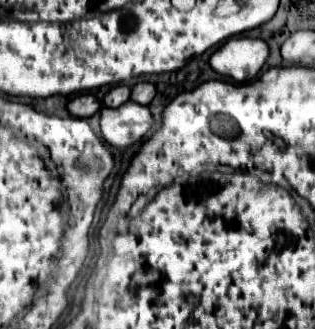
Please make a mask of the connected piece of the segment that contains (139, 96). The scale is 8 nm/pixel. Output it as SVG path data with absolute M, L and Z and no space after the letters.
M139 82L139 84L133 86L133 96L131 96L133 102L147 106L153 98L155 98L155 86L153 86L153 84L149 84L149 82Z

